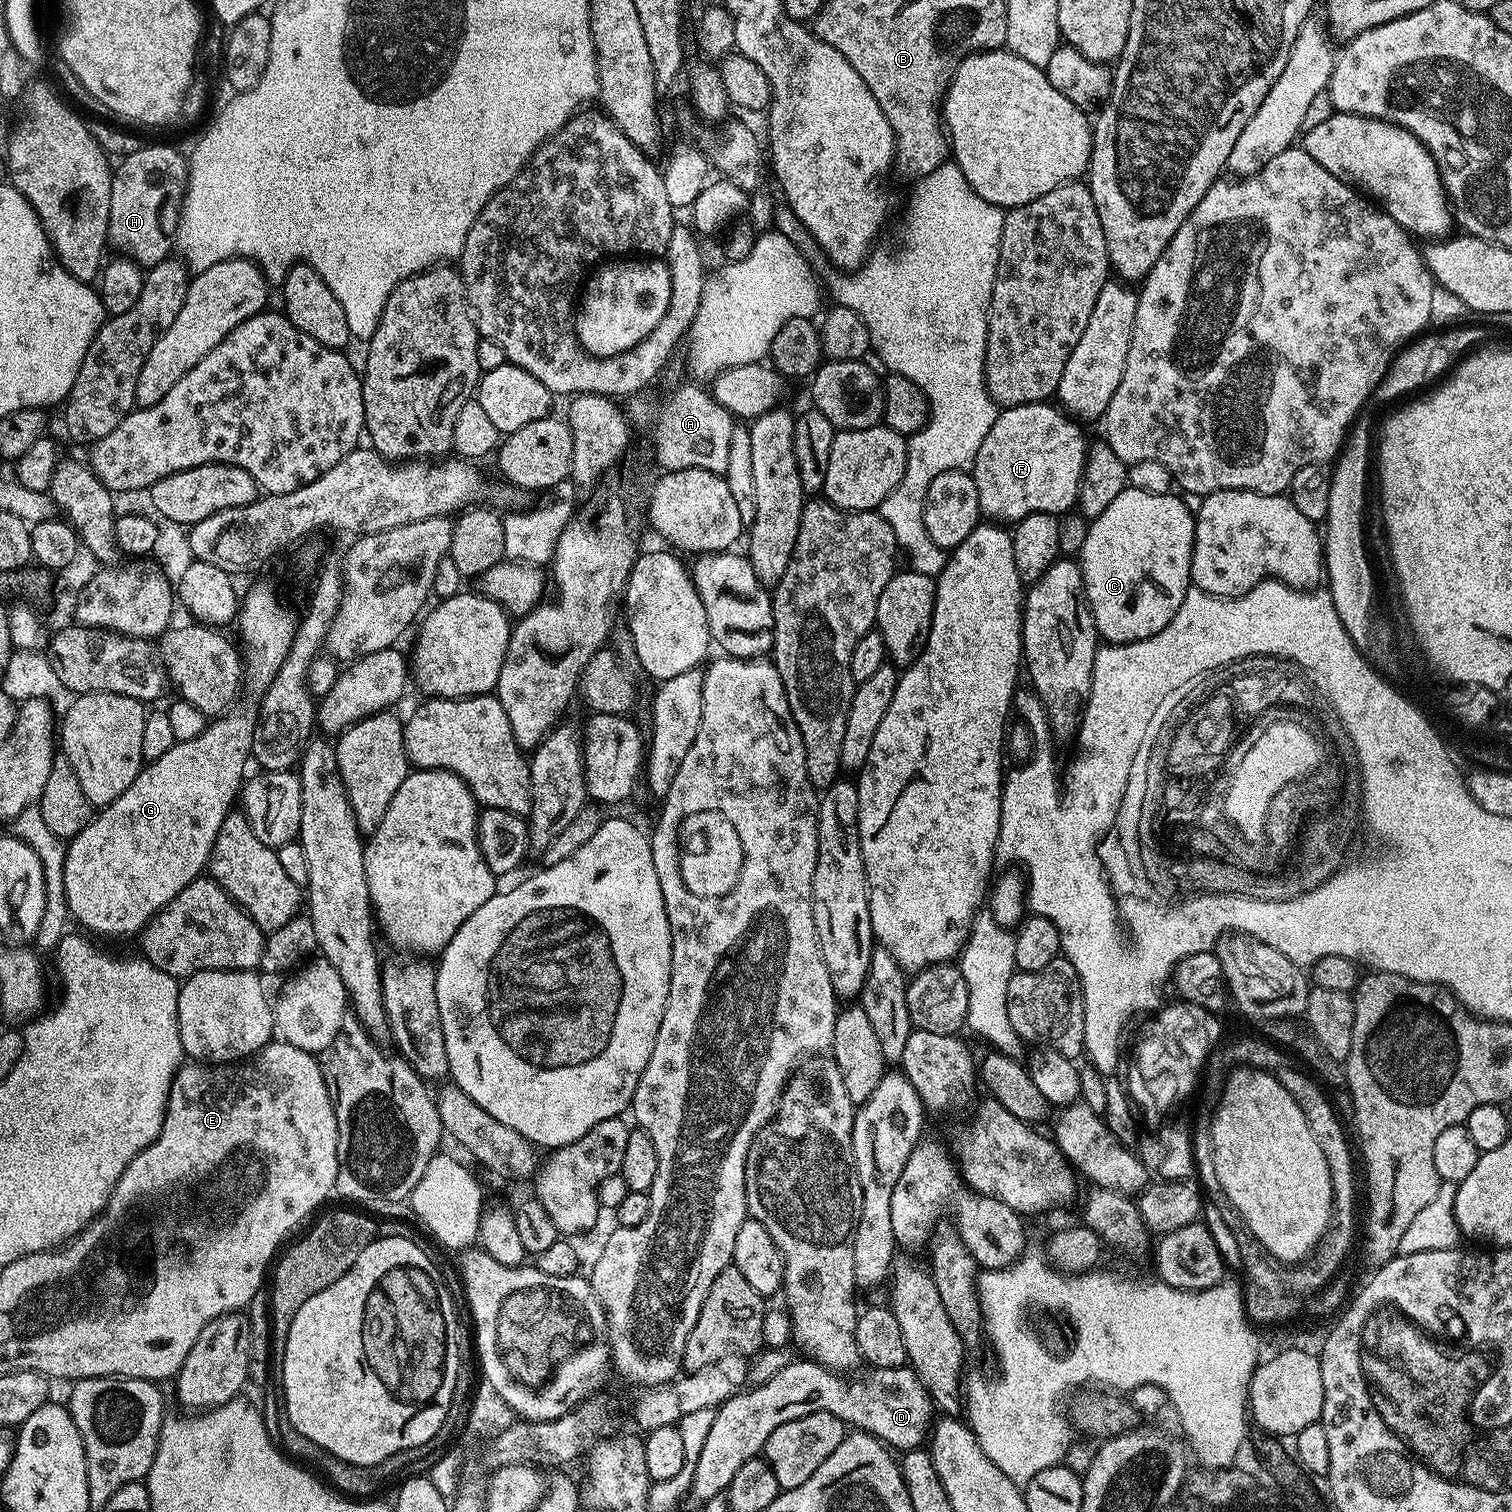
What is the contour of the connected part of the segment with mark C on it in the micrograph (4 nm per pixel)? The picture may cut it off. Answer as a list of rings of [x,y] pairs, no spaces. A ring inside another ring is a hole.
[[[1125,487],[1106,506],[1106,510],[1091,521],[1078,563],[1084,575],[1088,608],[1096,623],[1096,631],[1108,644],[1135,644],[1162,630],[1182,606],[1192,579],[1192,547],[1196,541],[1196,517],[1176,496],[1147,492],[1144,488]]]

